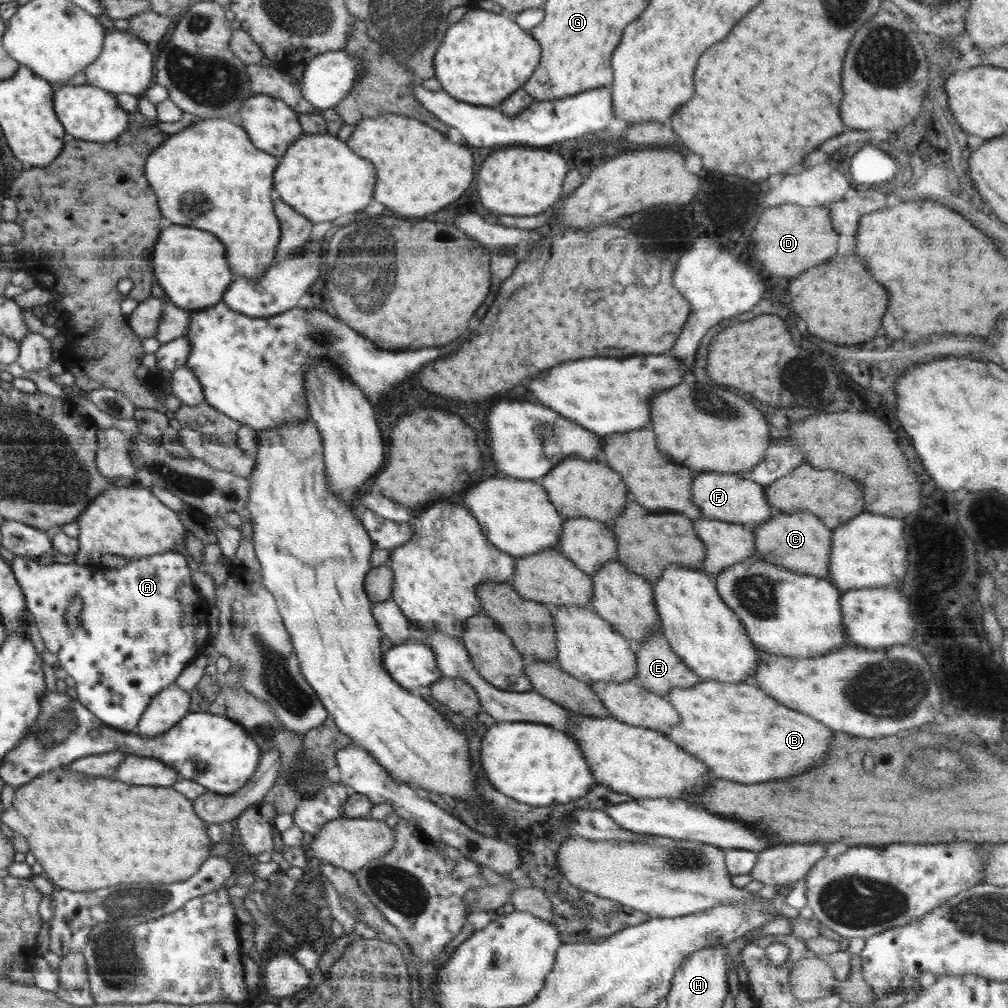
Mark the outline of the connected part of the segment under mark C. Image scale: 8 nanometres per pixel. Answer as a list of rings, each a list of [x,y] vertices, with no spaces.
[[[777,511],[772,518],[766,522],[761,522],[752,529],[755,534],[755,543],[757,556],[768,563],[782,566],[786,570],[794,570],[798,574],[811,574],[821,579],[830,581],[829,566],[832,548],[832,532],[828,527],[816,516],[808,511],[795,512],[788,514],[787,512]]]

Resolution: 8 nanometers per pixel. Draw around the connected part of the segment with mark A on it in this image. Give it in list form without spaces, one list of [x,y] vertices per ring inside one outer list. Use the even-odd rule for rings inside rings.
[[[167,551],[161,554],[129,560],[125,566],[120,568],[105,567],[100,563],[88,565],[53,563],[46,566],[37,563],[35,558],[20,555],[14,557],[14,562],[11,566],[14,569],[15,578],[19,581],[23,593],[26,595],[27,610],[31,611],[32,616],[34,616],[36,626],[38,626],[46,650],[52,652],[52,654],[56,654],[56,658],[58,658],[58,663],[54,669],[62,668],[62,670],[66,670],[68,678],[74,678],[78,695],[77,700],[83,703],[84,706],[87,706],[88,710],[91,710],[100,720],[103,720],[110,727],[115,727],[125,732],[136,729],[151,700],[161,690],[164,690],[167,686],[174,683],[178,676],[182,674],[184,667],[199,655],[204,654],[209,646],[210,629],[208,629],[208,610],[210,605],[200,597],[194,587],[194,583],[190,579],[192,569],[188,565],[186,556],[178,552]],[[76,597],[80,597],[83,602],[83,609],[79,616],[81,624],[79,624],[79,628],[67,628],[65,612],[71,600]]]

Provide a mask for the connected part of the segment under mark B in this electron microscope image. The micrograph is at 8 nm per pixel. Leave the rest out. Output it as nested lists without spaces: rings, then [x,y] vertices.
[[[702,679],[692,688],[673,688],[666,699],[677,710],[680,720],[676,726],[665,726],[660,732],[679,748],[700,758],[714,776],[740,784],[756,784],[802,774],[824,760],[828,752],[828,742],[832,738],[832,730],[822,726],[821,722],[782,705],[755,684]]]

